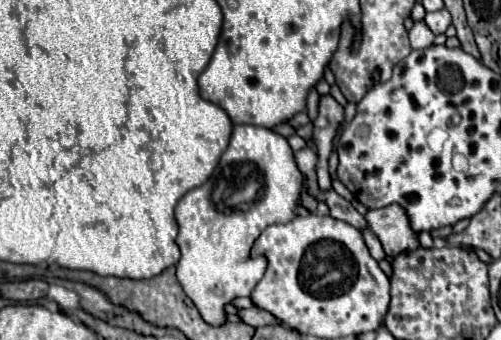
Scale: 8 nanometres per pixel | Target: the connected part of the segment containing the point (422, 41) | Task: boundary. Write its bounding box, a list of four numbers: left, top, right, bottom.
[409,21,435,49]

